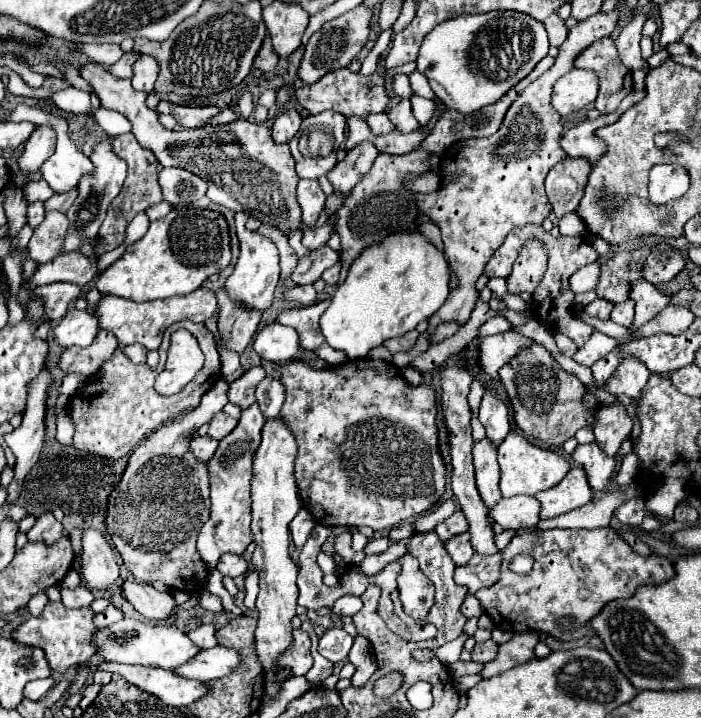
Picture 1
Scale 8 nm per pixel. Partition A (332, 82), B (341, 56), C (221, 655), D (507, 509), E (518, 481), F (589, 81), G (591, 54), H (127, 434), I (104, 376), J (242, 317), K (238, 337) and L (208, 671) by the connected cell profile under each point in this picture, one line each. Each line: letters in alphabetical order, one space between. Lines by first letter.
A
B
C L
D
E
F
G
H I
J K

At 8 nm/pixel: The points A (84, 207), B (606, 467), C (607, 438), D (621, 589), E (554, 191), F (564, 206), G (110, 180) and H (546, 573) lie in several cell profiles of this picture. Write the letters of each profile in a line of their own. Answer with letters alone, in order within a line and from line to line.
A G
B
C
D H
E F

